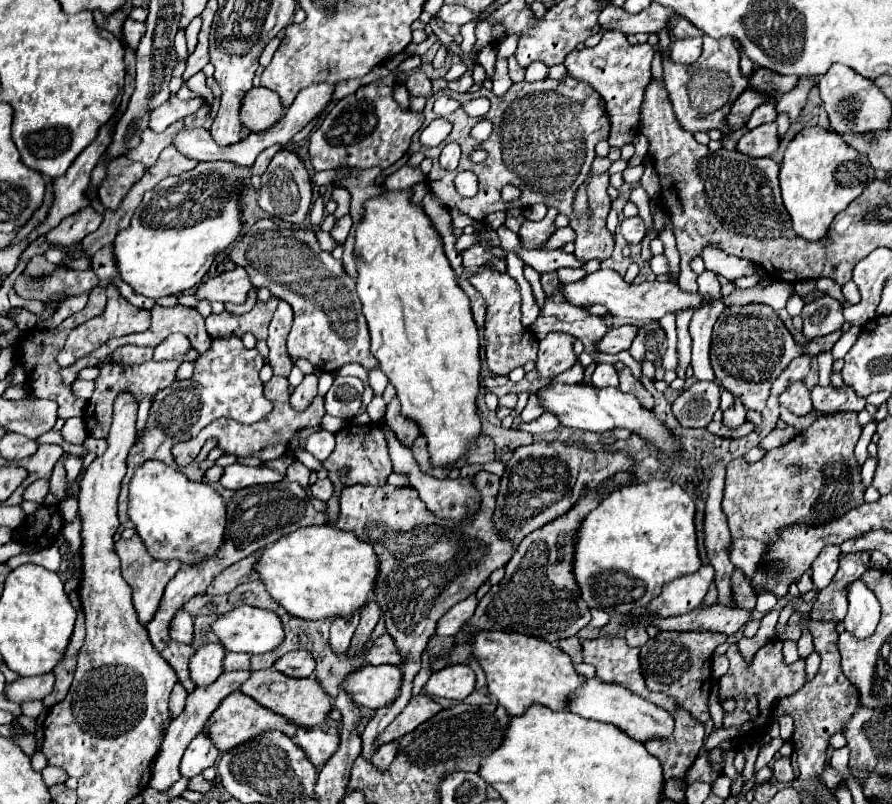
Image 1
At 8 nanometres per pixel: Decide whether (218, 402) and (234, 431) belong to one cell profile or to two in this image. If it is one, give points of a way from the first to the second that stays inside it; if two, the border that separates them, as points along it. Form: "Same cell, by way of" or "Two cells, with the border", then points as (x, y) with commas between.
Two cells, with the border (179, 443), (192, 439), (200, 433), (202, 428), (223, 417), (250, 425), (267, 416), (272, 411), (273, 406), (264, 396), (263, 386)

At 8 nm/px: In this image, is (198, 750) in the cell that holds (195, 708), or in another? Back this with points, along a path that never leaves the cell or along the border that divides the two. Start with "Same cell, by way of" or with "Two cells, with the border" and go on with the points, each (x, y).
Two cells, with the border (181, 777), (179, 771), (180, 760), (190, 742), (203, 731)

